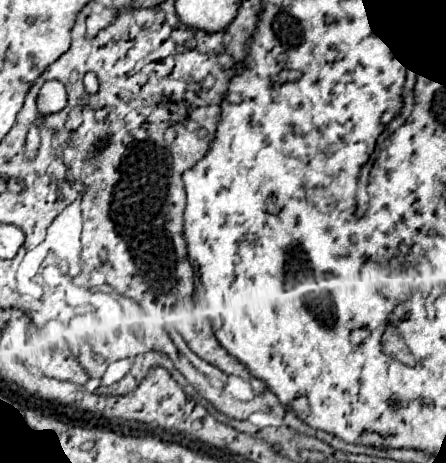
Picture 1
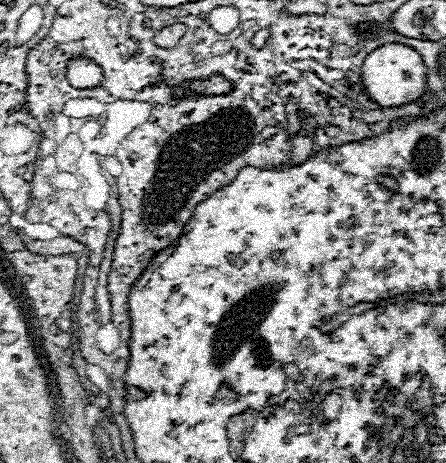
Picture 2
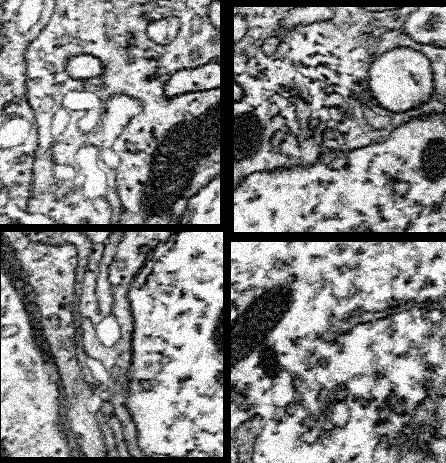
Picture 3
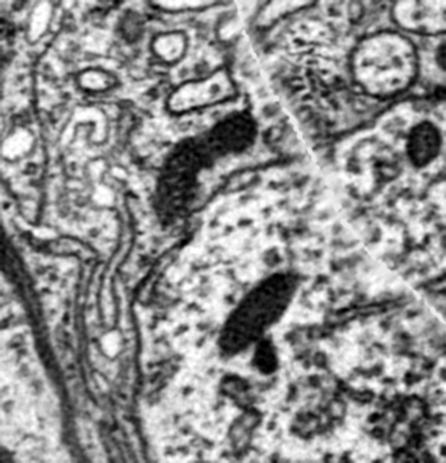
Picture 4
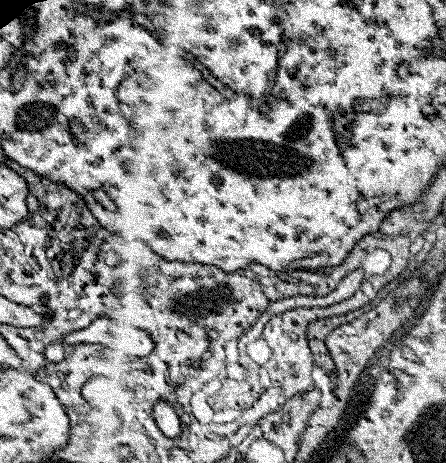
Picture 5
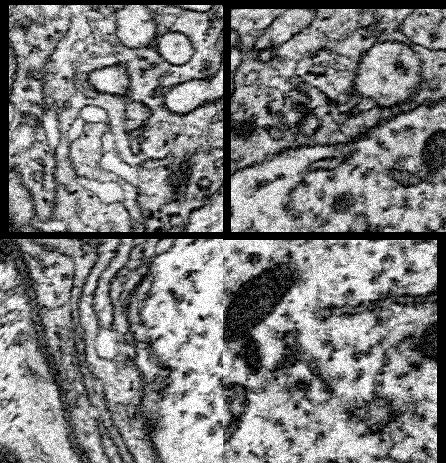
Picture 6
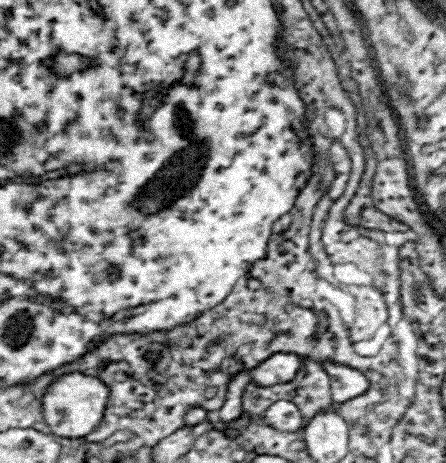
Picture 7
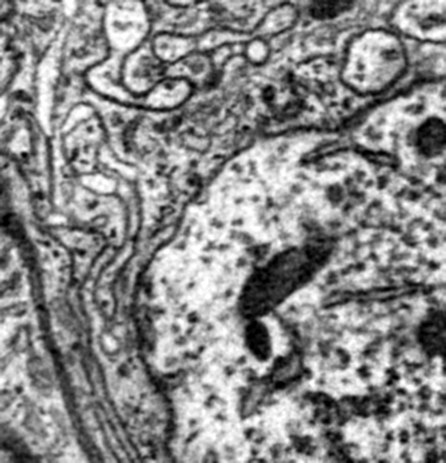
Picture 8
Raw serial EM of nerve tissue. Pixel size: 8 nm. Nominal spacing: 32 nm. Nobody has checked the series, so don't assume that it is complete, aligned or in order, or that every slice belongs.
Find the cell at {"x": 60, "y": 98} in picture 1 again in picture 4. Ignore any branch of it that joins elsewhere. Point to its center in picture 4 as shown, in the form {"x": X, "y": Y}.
{"x": 230, "y": 29}

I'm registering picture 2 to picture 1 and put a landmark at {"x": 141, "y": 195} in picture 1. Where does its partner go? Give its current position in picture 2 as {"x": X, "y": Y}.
{"x": 204, "y": 149}

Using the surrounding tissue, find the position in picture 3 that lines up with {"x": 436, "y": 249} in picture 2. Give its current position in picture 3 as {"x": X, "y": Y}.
{"x": 444, "y": 259}

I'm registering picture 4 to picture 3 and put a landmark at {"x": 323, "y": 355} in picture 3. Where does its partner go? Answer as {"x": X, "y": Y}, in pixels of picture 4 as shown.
{"x": 319, "y": 351}

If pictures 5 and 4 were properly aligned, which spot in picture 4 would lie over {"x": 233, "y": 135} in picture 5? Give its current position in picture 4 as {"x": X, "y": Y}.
{"x": 297, "y": 296}

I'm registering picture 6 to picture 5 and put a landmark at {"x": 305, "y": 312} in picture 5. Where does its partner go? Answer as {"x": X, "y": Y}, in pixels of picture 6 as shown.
{"x": 105, "y": 256}

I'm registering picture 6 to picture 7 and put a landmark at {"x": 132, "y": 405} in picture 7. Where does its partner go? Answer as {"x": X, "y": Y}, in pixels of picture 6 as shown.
{"x": 327, "y": 69}

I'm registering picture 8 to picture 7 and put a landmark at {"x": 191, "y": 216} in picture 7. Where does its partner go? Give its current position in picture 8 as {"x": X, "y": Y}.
{"x": 255, "y": 248}

